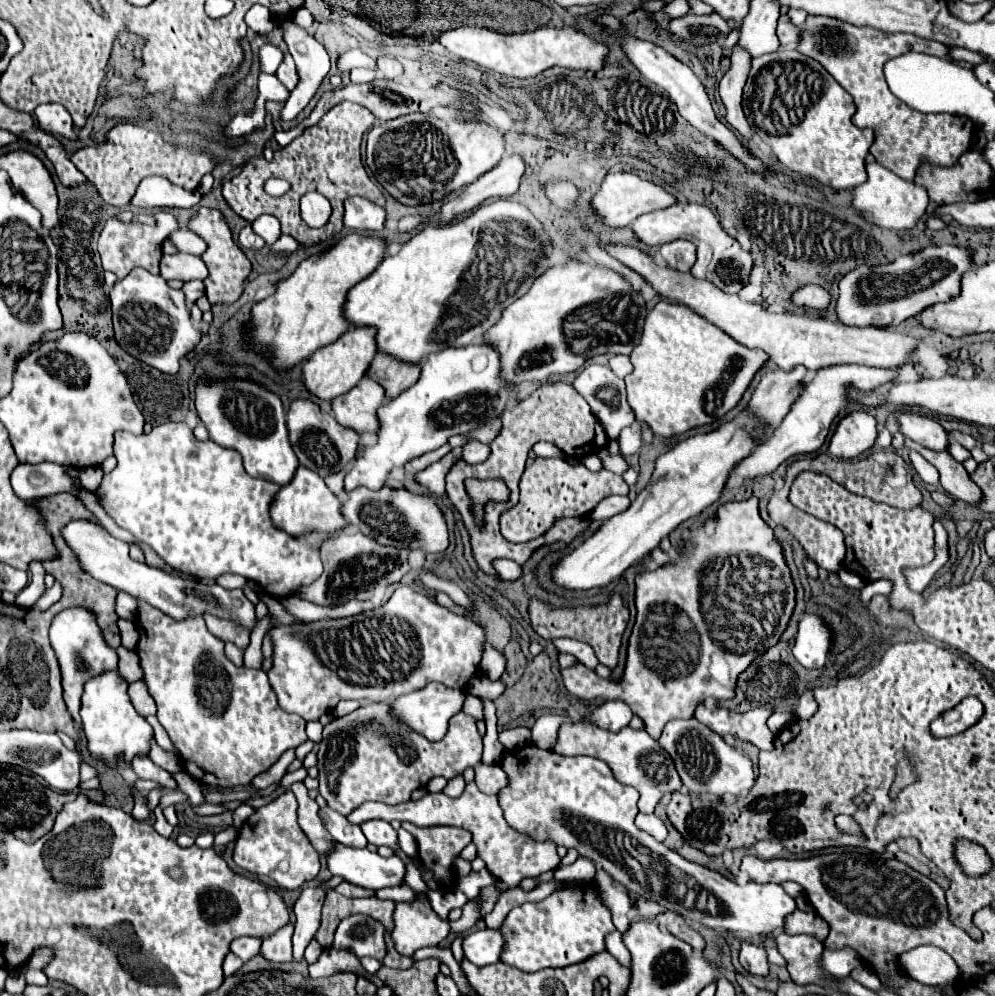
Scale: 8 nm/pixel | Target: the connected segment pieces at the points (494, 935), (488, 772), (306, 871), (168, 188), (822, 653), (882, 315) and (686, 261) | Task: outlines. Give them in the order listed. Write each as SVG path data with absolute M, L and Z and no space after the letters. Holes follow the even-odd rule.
M477 928L465 936L463 952L465 958L475 966L487 966L499 962L499 952L503 950L505 936L499 928Z
M479 764L475 768L475 784L479 790L487 792L487 794L497 794L501 788L507 786L507 776L501 770L501 766L497 764Z
M288 790L273 802L261 806L241 828L233 846L233 860L239 868L273 878L281 888L299 888L311 882L321 868L320 854L297 823L297 800Z
M149 176L145 178L137 194L133 196L131 204L139 208L191 208L201 200L199 190L183 190L177 184L171 184L171 180L163 176ZM143 190L143 196L141 196Z
M805 614L803 620L799 622L799 632L793 644L795 660L805 668L821 670L827 662L829 646L831 646L831 634L825 628L825 624L817 616Z
M927 246L915 254L899 256L893 264L887 266L859 266L839 282L839 300L837 300L837 318L843 324L853 326L897 326L909 316L917 316L921 310L947 302L959 296L961 276L973 266L973 250L967 246Z
M675 240L675 242L661 244L659 252L671 268L677 268L681 272L689 272L691 266L695 264L695 244L687 240Z

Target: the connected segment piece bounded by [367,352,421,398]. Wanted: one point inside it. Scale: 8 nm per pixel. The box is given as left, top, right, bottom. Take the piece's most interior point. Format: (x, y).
(394, 376)

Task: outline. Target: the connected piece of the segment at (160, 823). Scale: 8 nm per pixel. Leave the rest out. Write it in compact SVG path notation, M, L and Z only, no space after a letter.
M156 806L154 809L154 814L156 821L154 824L155 830L162 836L169 838L173 832L173 826L171 826L165 819L162 809L159 806Z

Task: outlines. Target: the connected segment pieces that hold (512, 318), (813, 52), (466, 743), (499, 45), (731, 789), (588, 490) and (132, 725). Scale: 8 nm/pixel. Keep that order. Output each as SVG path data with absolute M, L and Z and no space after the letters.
M567 260L539 276L531 290L503 312L495 328L487 330L483 340L495 344L499 350L503 378L513 384L523 384L529 380L545 380L553 374L575 372L585 364L587 358L599 354L629 354L641 340L645 316L647 302L643 300L641 292L633 290L633 286L621 274L605 266Z
M807 16L805 24L801 26L801 40L797 44L797 50L807 58L817 60L853 96L857 106L853 122L859 128L875 130L875 144L871 146L871 154L879 164L903 180L913 180L923 162L949 168L959 160L963 152L971 150L975 136L975 124L971 124L971 120L965 116L917 112L903 104L897 96L891 96L891 90L887 88L883 76L885 62L907 52L933 54L963 68L973 68L963 60L953 60L947 46L913 34L885 34L869 26L855 26L829 16Z
M369 702L347 716L331 720L323 728L323 740L319 742L319 752L317 752L319 792L329 802L329 806L343 816L347 816L349 812L353 812L355 808L359 808L363 802L369 802L369 800L383 802L383 804L401 804L409 800L413 790L427 786L427 782L435 776L445 776L447 780L451 780L455 776L461 776L465 768L475 768L481 762L481 750L483 750L483 744L477 732L477 718L473 716L467 716L463 712L453 716L445 738L439 742L431 742L419 736L419 732L411 732L403 728L403 724L399 724L399 720L391 716L391 706L387 702Z
M566 25L562 28L543 26L543 28L537 28L535 32L525 32L525 34L499 34L479 26L463 26L463 28L453 28L439 34L437 42L465 62L473 62L481 68L499 72L503 76L513 76L513 78L531 78L553 66L597 72L603 68L609 56L607 42L589 38L581 30Z
M695 718L689 720L671 720L659 738L659 744L667 750L667 754L673 758L677 772L687 786L691 794L703 794L711 792L715 796L723 794L733 794L733 796L745 796L753 782L755 782L755 772L753 772L753 762L737 752L733 746L729 746L717 732L709 730L705 724L701 724Z
M535 458L521 478L519 504L501 516L501 532L511 542L529 542L545 534L559 518L589 516L603 498L611 494L627 496L627 492L627 482L609 470L591 472L583 464L573 466L563 458Z
M105 670L99 676L87 680L85 684L81 718L87 736L87 748L93 758L99 758L103 762L115 762L117 756L123 754L125 760L131 762L137 754L149 752L149 738L153 736L153 728L149 726L145 716L135 710L127 688L129 682L117 670Z

